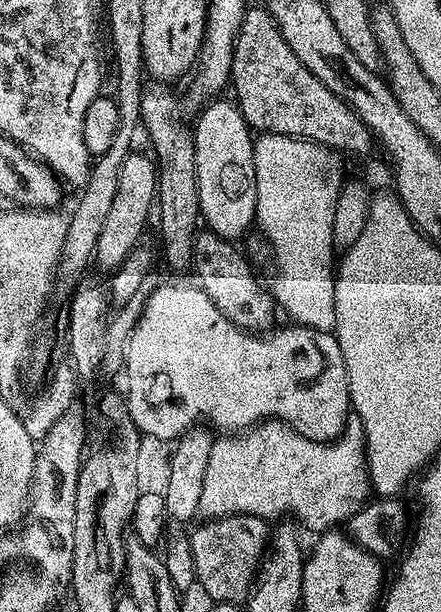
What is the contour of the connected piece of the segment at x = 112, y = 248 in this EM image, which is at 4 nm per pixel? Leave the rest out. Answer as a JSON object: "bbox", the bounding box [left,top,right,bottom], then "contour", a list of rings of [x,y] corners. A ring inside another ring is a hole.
{"bbox":[92,153,158,269],"contour":[[[131,153],[124,157],[120,165],[120,177],[116,177],[116,198],[112,201],[108,218],[104,220],[104,229],[100,229],[100,239],[96,241],[92,256],[95,264],[99,263],[107,269],[122,264],[124,257],[128,257],[135,244],[143,238],[142,230],[146,222],[149,219],[151,222],[158,194],[158,168],[155,160],[149,154],[146,155]]]}

